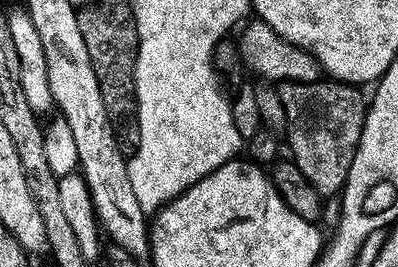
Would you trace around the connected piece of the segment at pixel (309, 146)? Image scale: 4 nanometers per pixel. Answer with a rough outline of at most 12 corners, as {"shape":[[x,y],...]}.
{"shape":[[329,78],[278,88],[294,165],[346,185],[367,97]]}

